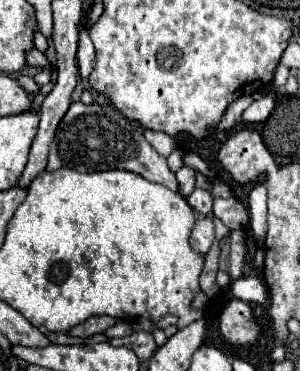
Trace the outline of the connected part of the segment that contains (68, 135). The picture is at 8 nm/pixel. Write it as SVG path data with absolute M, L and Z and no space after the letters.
M73 102L69 106L67 114L63 116L63 120L59 122L55 140L51 142L51 150L49 150L47 172L55 172L57 168L73 168L73 170L79 170L79 172L97 172L97 170L119 168L119 170L135 172L149 182L159 182L159 184L167 186L169 190L177 192L177 180L175 180L175 174L167 166L167 158L157 154L153 150L153 146L145 140L143 132L135 124L131 124L115 106L103 106L103 104L97 104L97 102L93 102L89 106L85 106L83 102Z

